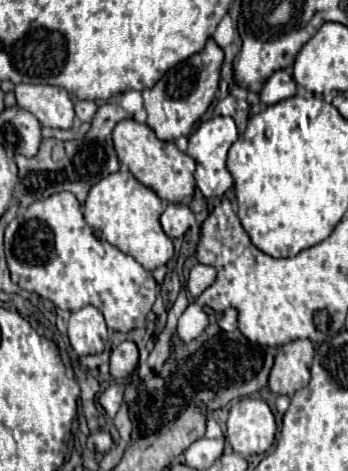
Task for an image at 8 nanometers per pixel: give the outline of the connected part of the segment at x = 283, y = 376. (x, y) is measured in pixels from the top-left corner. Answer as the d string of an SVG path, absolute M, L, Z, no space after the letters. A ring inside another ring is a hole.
M294 339L282 345L270 371L270 391L292 397L298 389L306 387L310 381L312 357L314 345L310 339Z

